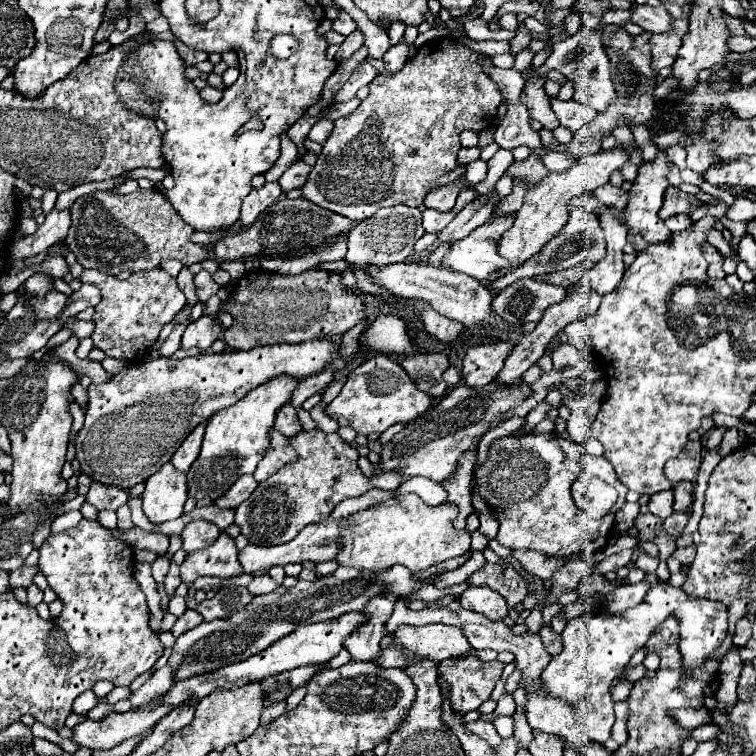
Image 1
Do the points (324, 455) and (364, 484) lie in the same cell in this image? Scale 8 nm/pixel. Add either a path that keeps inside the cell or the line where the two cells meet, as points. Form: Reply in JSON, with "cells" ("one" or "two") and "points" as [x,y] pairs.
{"cells":"one","points":[[343,470]]}

